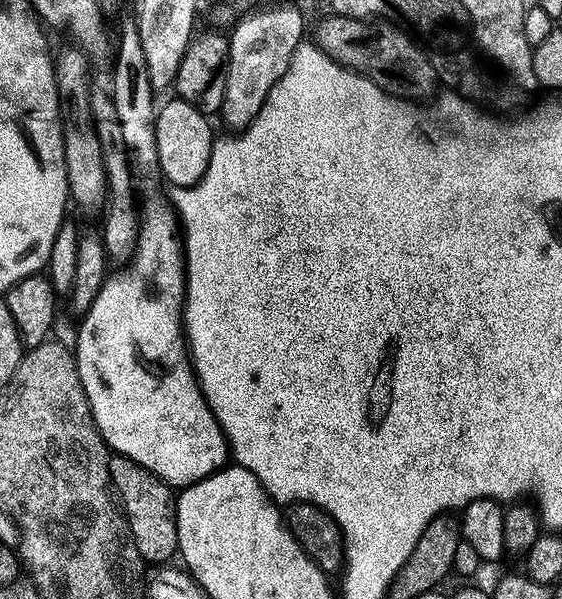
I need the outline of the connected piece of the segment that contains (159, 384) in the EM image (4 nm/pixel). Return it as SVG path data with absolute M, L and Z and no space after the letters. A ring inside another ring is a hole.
M150 197L146 202L141 202L138 240L134 245L133 254L129 258L128 263L121 266L123 269L119 273L111 272L107 276L106 281L100 287L100 291L92 303L92 307L88 307L88 311L81 318L82 326L78 329L76 360L78 370L80 371L80 383L84 387L84 395L88 395L88 403L94 416L94 422L100 431L100 435L106 441L107 449L113 451L119 457L127 457L136 463L140 463L140 467L152 471L160 480L165 481L171 487L185 487L187 485L195 485L196 482L210 477L227 464L228 442L222 433L222 428L218 425L218 420L212 415L212 411L204 399L202 389L198 386L198 379L194 375L194 367L190 363L190 354L182 324L182 307L186 299L184 245L178 238L180 225L176 220L175 210L167 202L166 205L158 197Z

